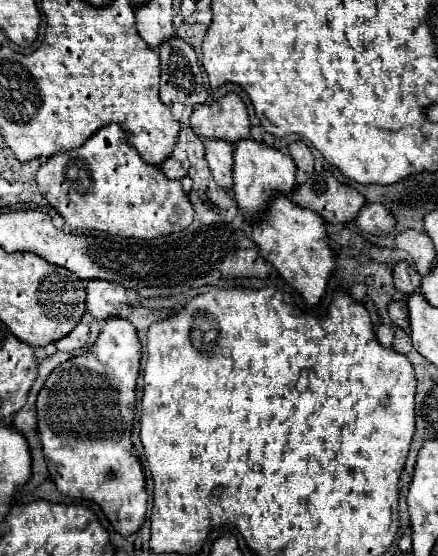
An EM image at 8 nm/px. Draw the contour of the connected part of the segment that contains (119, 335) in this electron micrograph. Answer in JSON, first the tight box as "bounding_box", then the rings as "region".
{"bounding_box":[37,315,147,535],"region":[[[111,315],[103,321],[103,331],[89,347],[89,351],[61,363],[47,377],[43,389],[37,395],[37,433],[51,479],[63,495],[95,501],[121,535],[137,531],[143,525],[147,511],[145,475],[141,461],[135,457],[135,449],[131,445],[139,361],[141,345],[135,327],[127,319]]]}

